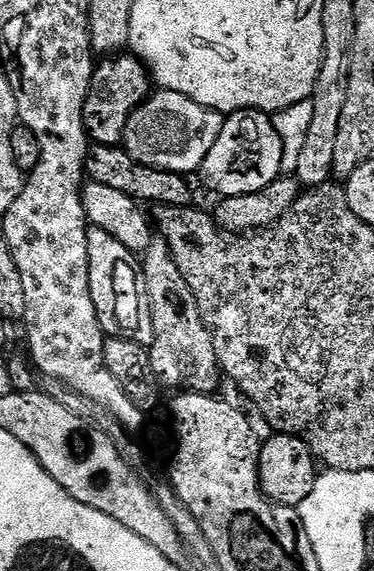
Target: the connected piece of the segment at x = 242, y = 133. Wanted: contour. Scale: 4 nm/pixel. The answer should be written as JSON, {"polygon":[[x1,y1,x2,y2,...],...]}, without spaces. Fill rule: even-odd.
{"polygon":[[234,111,228,116,223,125,223,129,219,133,219,141,215,141,215,145,211,145,211,153,207,153,207,157,203,161,199,175,200,178,205,178,205,183,213,191,218,191,218,196,224,197,230,195,231,197,239,197,247,193,259,193,263,189,273,186,273,182,282,178,283,172,281,166,283,165,283,141,279,141,279,133,275,133,275,125,272,118,263,111]]}

